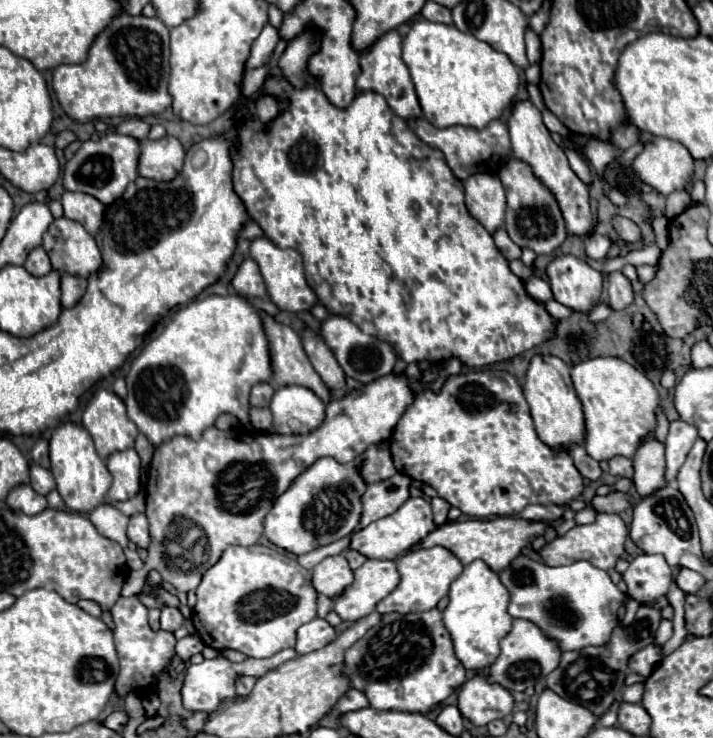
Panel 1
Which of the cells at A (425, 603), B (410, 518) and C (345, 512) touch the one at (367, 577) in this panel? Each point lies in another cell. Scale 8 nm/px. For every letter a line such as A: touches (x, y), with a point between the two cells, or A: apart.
A: touches (393, 588)
B: touches (381, 559)
C: apart

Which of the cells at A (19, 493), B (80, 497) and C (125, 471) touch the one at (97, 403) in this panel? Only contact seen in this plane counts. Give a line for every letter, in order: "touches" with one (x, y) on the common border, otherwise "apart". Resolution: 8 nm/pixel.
A: apart
B: touches (92, 440)
C: touches (118, 451)

